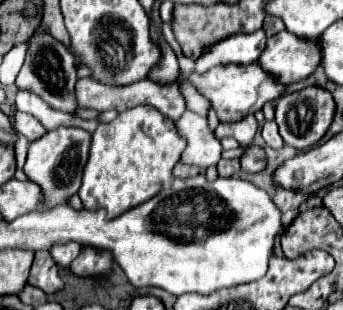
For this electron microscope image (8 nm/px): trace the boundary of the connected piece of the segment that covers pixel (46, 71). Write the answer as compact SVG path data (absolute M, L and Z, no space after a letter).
M44 25L36 27L32 37L28 39L28 57L16 77L16 87L20 91L32 91L40 95L50 107L60 111L74 111L76 109L76 95L74 95L74 83L78 75L74 69L74 55L66 49L64 43L54 39L50 31L46 31Z

